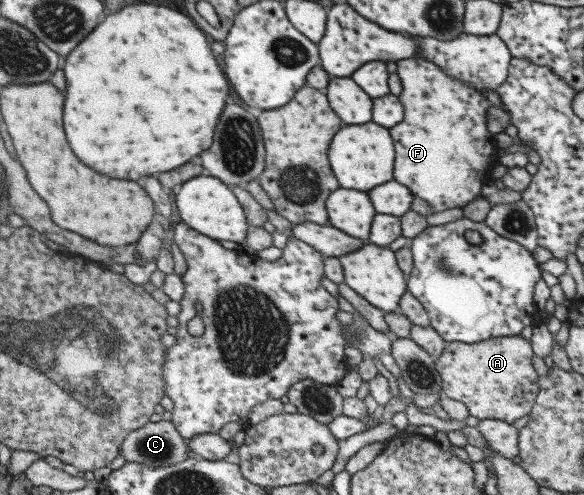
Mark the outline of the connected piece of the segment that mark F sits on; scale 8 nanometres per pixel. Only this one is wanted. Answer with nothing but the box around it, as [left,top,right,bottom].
[388,59,499,213]

